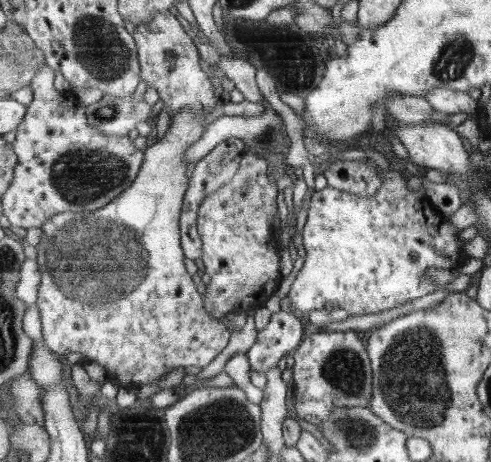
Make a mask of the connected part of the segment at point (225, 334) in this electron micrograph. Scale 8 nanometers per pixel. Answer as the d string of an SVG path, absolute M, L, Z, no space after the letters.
M184 107L170 122L169 128L160 141L155 141L145 149L145 159L139 176L135 179L132 187L118 196L112 203L94 212L66 212L48 220L43 224L44 234L40 243L36 244L37 261L42 273L41 285L37 306L40 310L43 324L43 338L48 346L58 355L70 359L85 356L91 362L97 362L108 369L109 382L121 384L122 387L137 388L143 384L156 382L168 371L175 368L186 368L186 366L208 366L230 342L230 330L222 324L218 318L212 318L210 312L204 308L204 296L198 292L192 274L186 268L186 255L183 250L181 220L184 197L190 189L191 174L188 174L188 161L185 161L187 150L200 140L207 132L210 124L206 124L208 113L197 111L190 107Z

